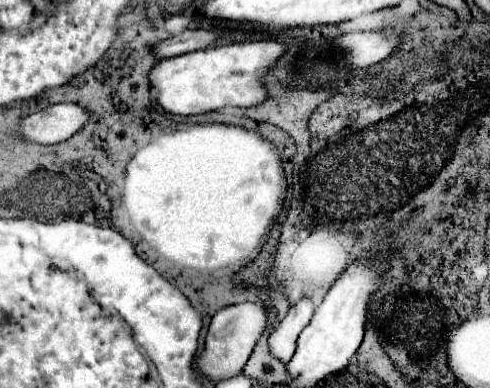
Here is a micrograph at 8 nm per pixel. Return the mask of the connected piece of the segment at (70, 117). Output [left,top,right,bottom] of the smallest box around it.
[19,103,89,145]

